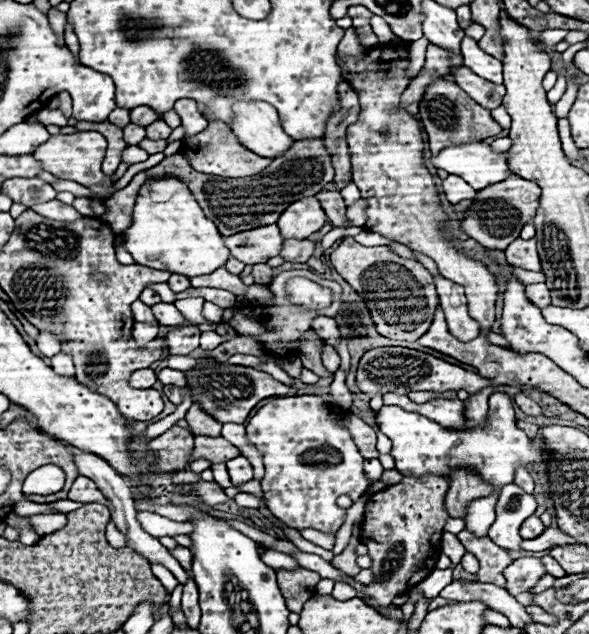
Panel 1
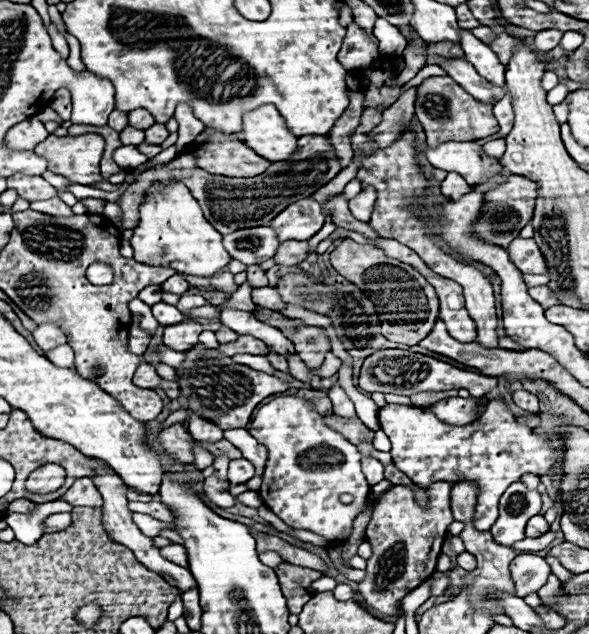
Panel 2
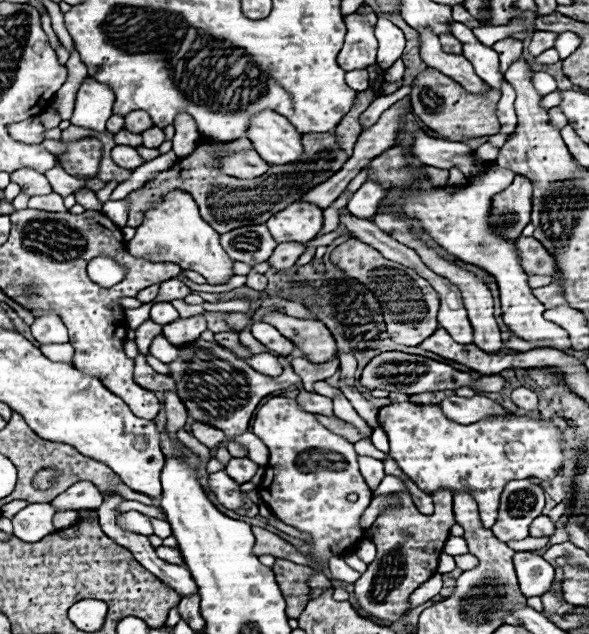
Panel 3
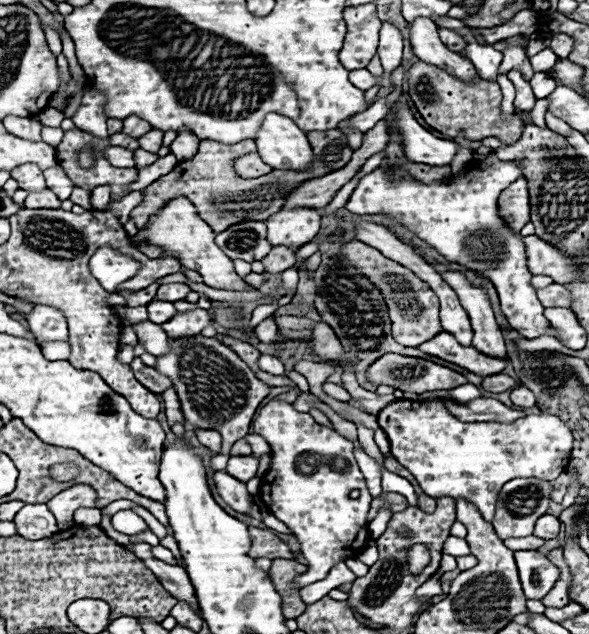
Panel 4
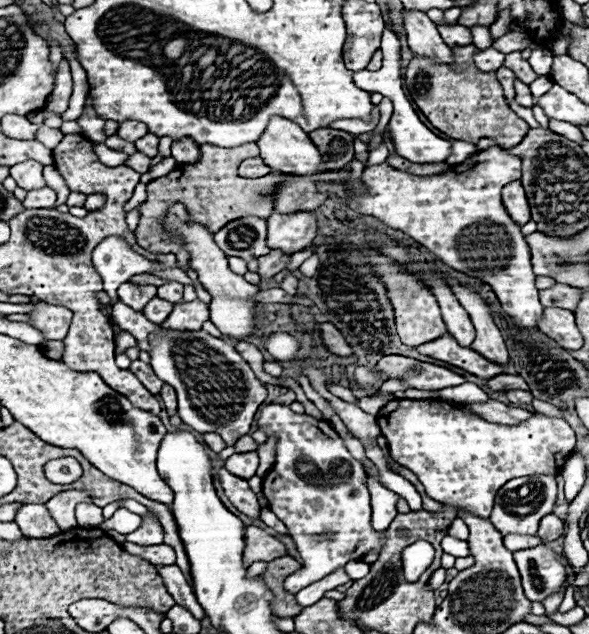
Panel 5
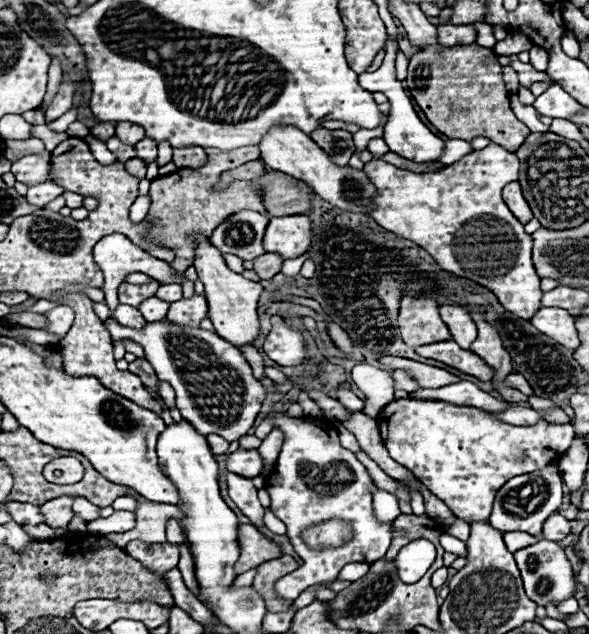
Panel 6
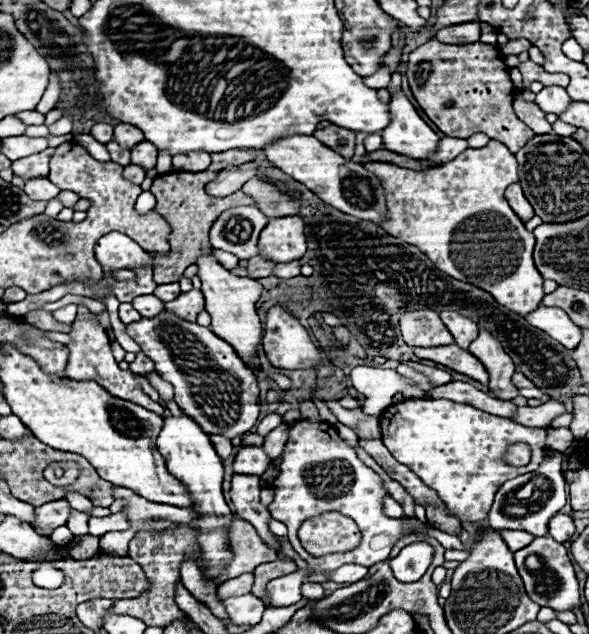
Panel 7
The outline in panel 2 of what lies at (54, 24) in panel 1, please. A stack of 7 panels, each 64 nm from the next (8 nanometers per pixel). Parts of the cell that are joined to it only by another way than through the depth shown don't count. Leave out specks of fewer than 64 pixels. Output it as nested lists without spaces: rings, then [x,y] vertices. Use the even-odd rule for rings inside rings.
[[[50,24],[48,31],[52,38],[52,44],[55,50],[58,51],[63,58],[67,58],[69,56],[69,47],[64,36],[58,32],[54,24]]]

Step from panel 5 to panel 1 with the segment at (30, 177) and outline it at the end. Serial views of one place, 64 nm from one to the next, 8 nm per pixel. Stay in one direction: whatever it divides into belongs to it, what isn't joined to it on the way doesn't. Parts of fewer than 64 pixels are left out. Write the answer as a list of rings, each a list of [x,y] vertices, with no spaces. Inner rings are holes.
[[[10,178],[2,182],[2,192],[8,194],[14,202],[22,202],[26,206],[56,198],[56,190],[40,178]]]

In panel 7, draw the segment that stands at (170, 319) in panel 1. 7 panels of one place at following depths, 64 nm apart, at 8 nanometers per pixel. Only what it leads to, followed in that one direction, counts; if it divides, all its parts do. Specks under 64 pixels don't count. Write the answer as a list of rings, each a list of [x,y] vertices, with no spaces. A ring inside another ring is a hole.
[[[154,294],[150,296],[138,296],[134,298],[134,308],[142,314],[142,316],[156,316],[156,312],[164,310],[164,302],[158,300]]]

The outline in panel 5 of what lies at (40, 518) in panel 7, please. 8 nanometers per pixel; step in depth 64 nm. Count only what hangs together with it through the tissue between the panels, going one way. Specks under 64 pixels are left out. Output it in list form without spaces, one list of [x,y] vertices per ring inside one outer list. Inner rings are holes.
[[[68,490],[68,492],[60,492],[58,496],[46,502],[46,508],[60,530],[70,530],[76,526],[74,508],[78,502],[90,502],[90,496],[82,490]]]

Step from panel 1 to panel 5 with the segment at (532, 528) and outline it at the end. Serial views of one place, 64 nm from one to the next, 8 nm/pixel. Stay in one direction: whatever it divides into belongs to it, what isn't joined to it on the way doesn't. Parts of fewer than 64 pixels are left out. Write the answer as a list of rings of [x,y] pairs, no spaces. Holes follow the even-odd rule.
[[[550,514],[550,516],[544,516],[544,518],[542,518],[538,536],[540,536],[544,542],[558,540],[558,538],[564,536],[564,534],[566,534],[566,522],[564,522],[562,518],[558,518],[556,514]]]

